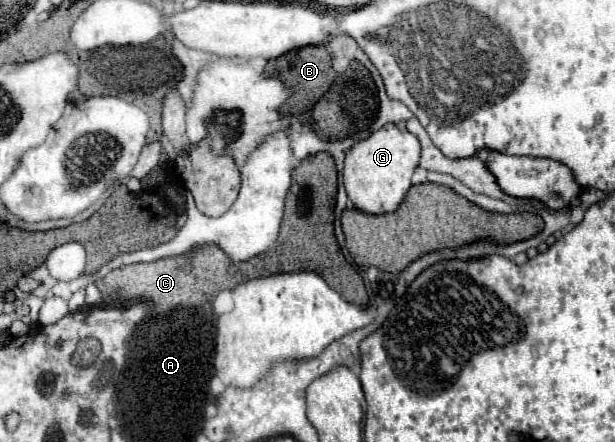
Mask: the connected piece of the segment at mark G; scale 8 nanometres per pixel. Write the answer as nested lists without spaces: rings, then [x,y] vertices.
[[[384,125],[384,129],[372,133],[364,141],[358,141],[346,153],[342,175],[348,199],[362,213],[380,215],[396,211],[412,185],[410,179],[418,167],[418,161],[420,161],[420,141],[416,141],[412,133],[400,129],[398,125]]]

